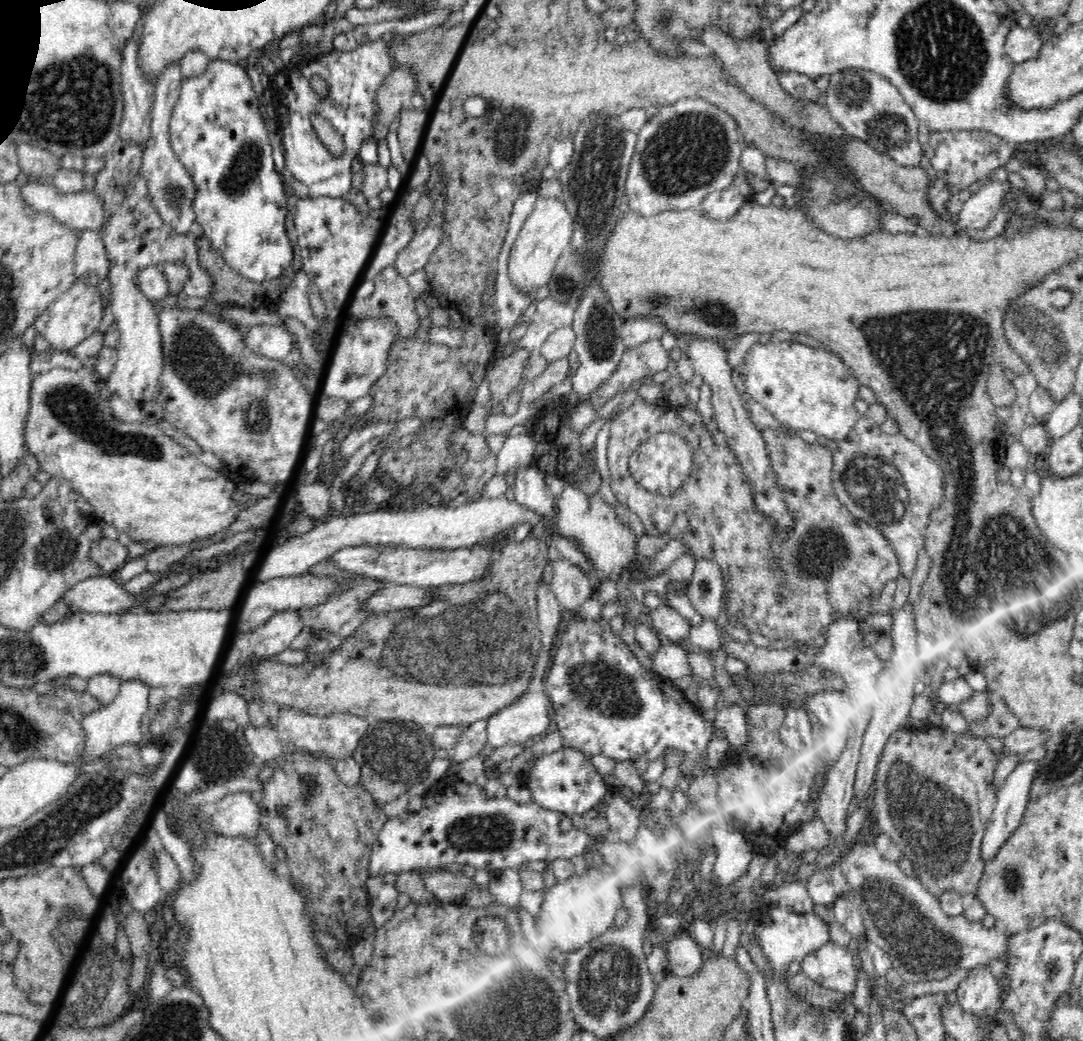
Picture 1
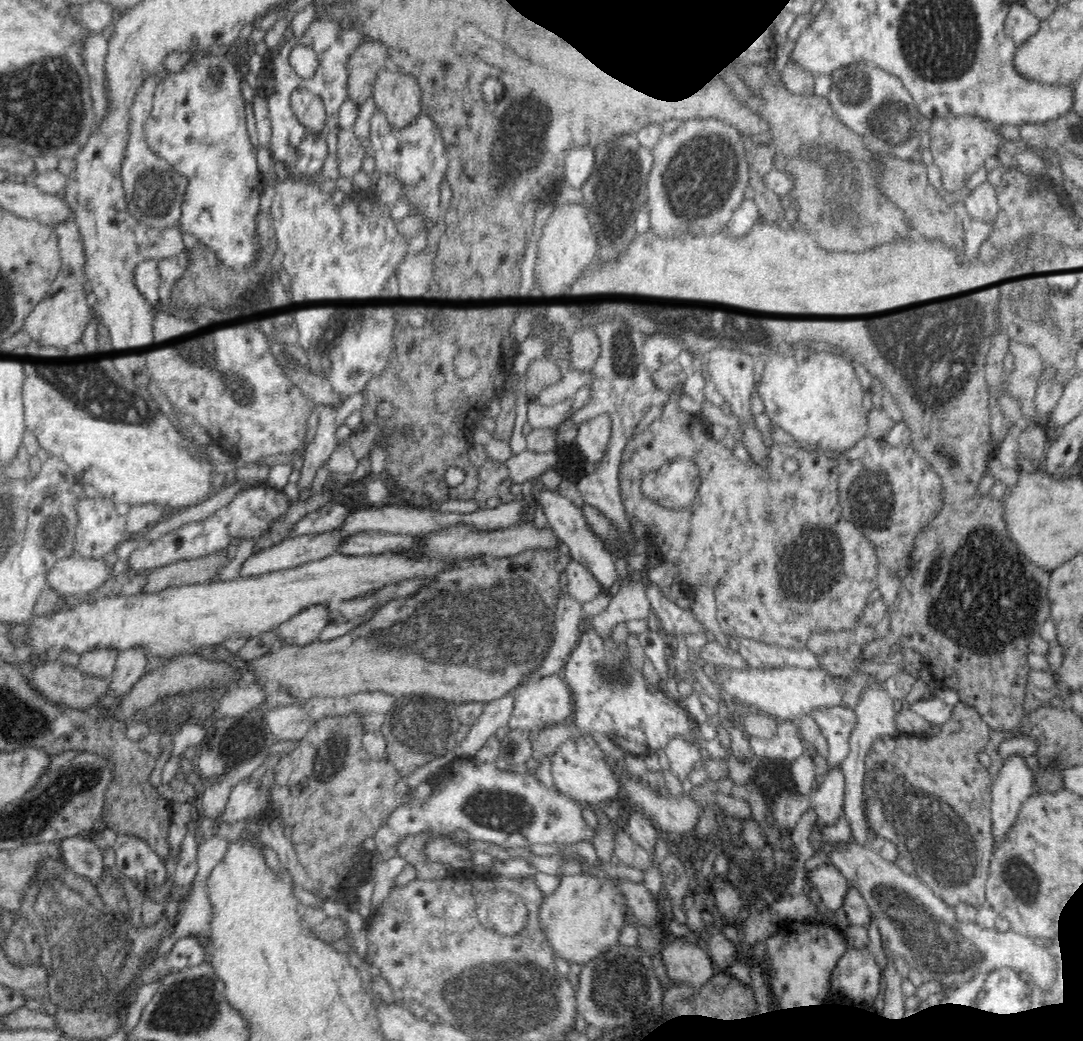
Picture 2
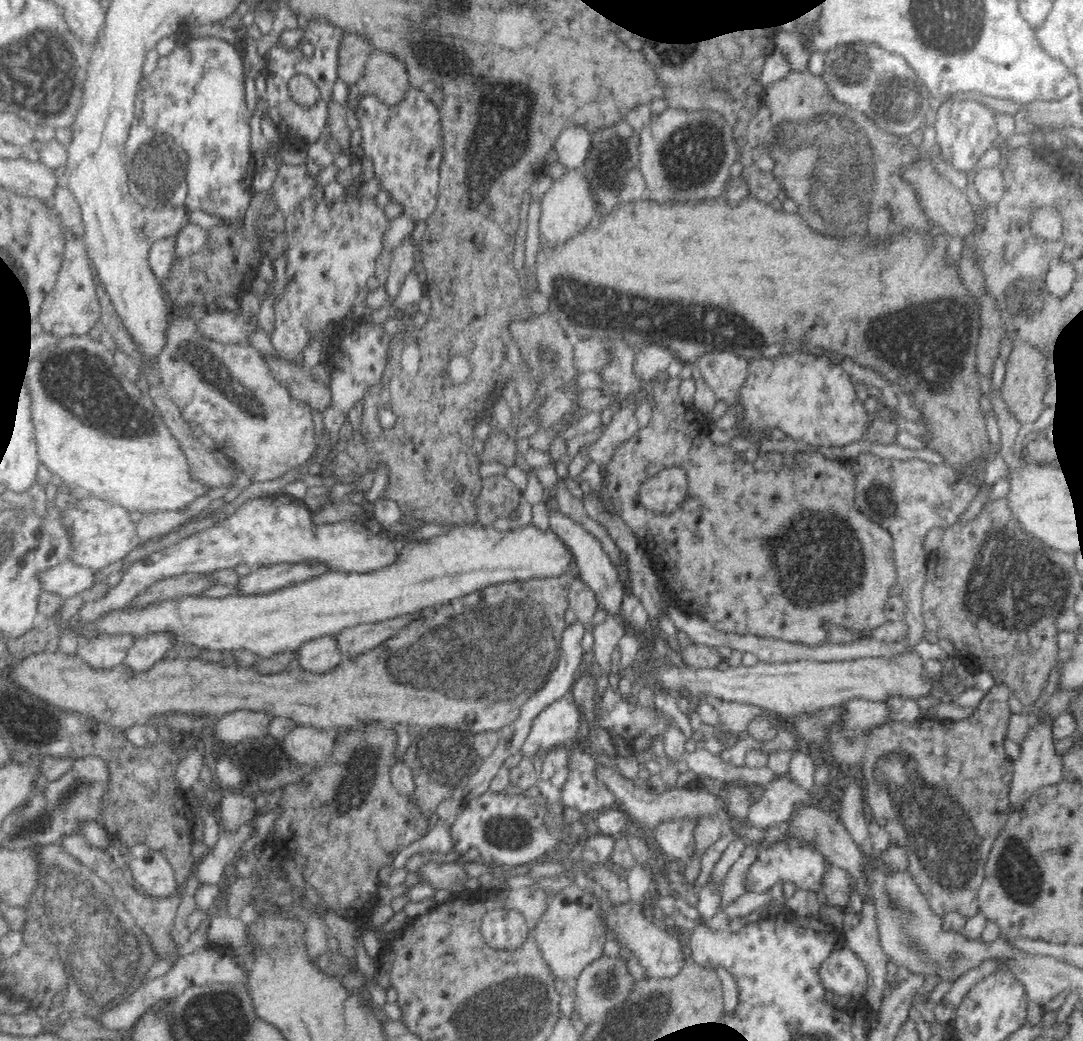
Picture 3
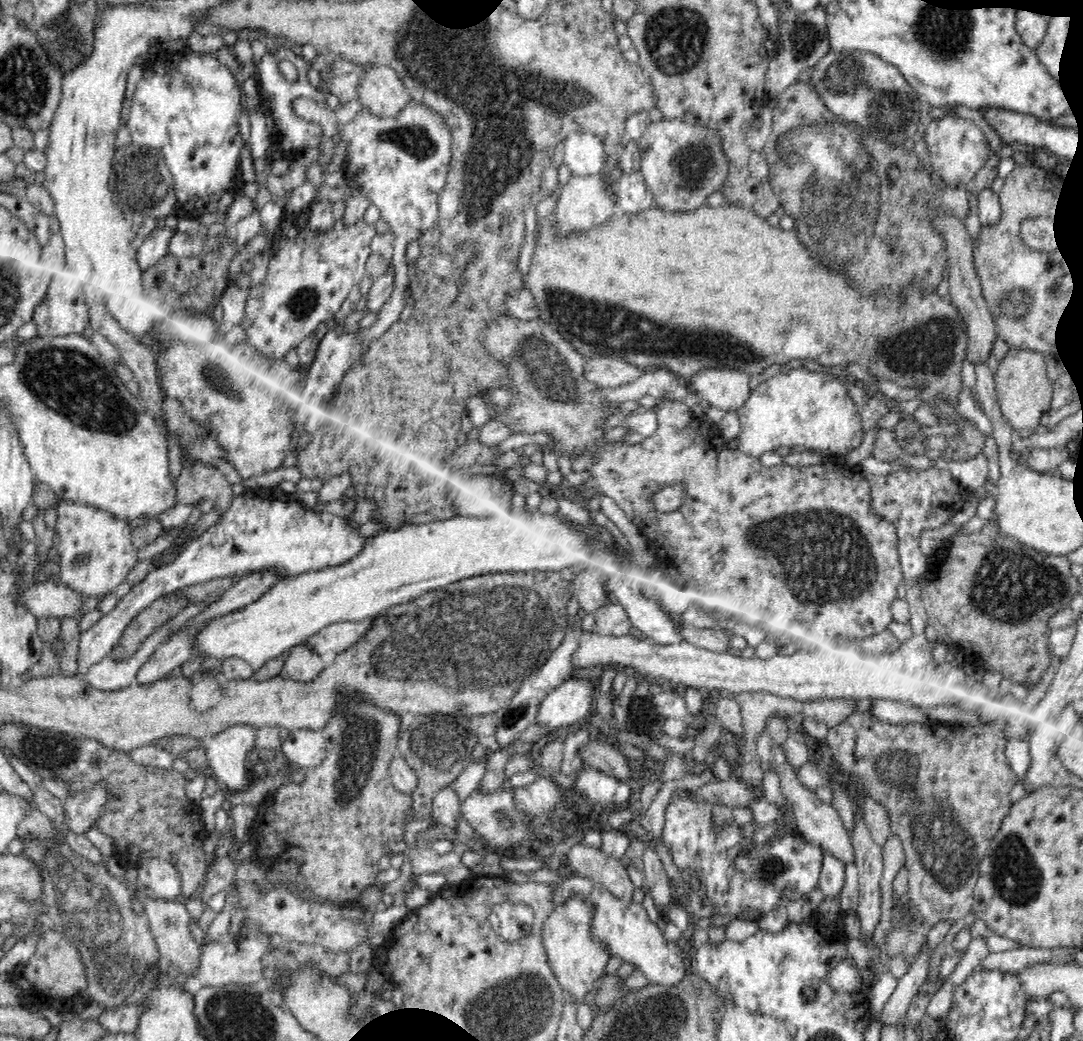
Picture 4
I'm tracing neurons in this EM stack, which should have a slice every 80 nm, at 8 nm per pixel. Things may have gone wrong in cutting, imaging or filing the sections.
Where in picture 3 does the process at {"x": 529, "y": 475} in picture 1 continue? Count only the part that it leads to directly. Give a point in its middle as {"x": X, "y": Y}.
{"x": 596, "y": 569}

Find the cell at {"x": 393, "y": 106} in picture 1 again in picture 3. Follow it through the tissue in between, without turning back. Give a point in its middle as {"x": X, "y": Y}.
{"x": 353, "y": 52}

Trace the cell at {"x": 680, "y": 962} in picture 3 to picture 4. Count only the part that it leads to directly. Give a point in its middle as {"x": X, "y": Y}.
{"x": 626, "y": 928}

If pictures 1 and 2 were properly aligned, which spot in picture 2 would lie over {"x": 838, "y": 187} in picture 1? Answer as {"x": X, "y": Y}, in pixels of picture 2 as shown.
{"x": 846, "y": 193}

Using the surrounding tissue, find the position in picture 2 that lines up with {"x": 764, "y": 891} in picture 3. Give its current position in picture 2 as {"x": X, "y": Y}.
{"x": 781, "y": 901}

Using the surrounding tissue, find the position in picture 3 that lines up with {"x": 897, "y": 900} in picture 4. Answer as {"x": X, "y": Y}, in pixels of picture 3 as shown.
{"x": 899, "y": 898}

